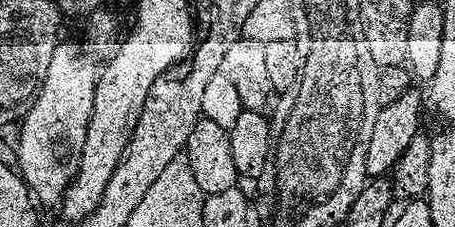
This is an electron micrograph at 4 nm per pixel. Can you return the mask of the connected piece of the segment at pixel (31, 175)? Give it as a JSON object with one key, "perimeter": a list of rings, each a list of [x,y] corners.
{"perimeter":[[[66,40],[59,41],[58,47],[52,52],[52,64],[48,64],[48,76],[44,76],[44,88],[40,88],[40,96],[36,96],[36,104],[32,104],[32,108],[26,114],[26,117],[21,119],[20,127],[22,131],[18,134],[18,163],[16,169],[21,175],[22,180],[26,182],[30,193],[39,203],[41,201],[46,206],[57,207],[62,201],[62,197],[66,194],[66,190],[70,187],[70,182],[76,176],[76,172],[80,168],[80,158],[84,152],[84,140],[88,136],[88,120],[92,120],[92,104],[94,103],[94,83],[96,81],[96,66],[90,62],[85,62],[84,59],[78,58],[78,50],[72,43]]]}

